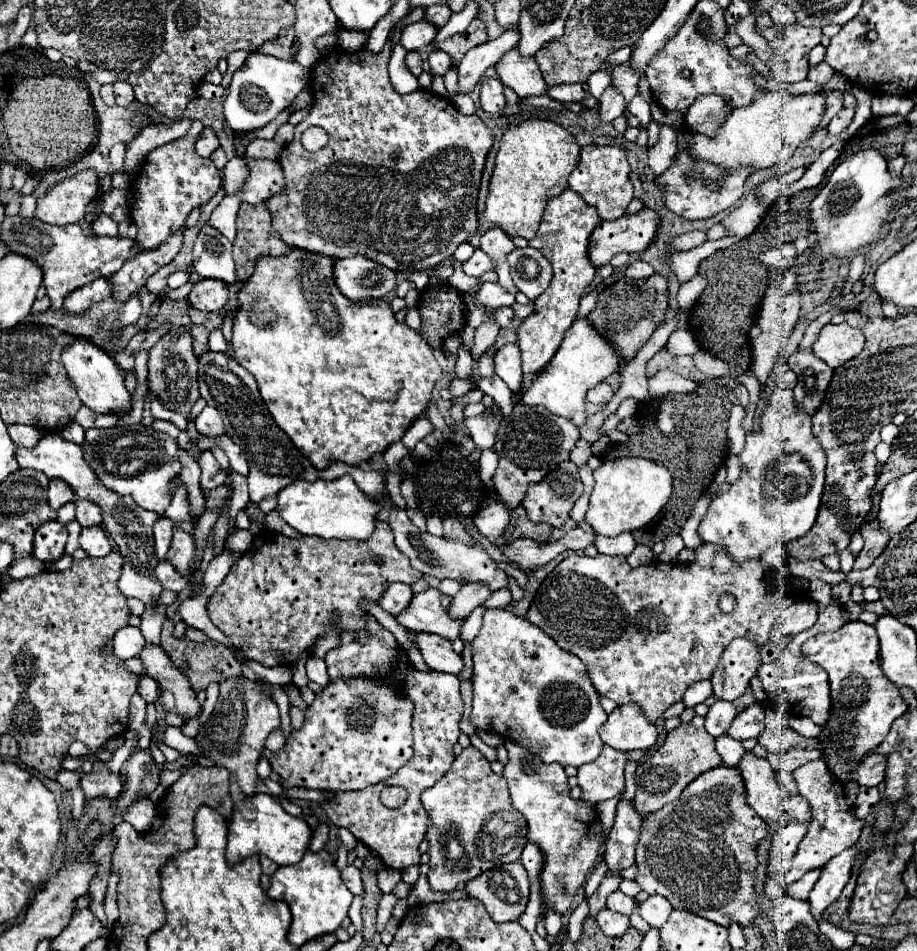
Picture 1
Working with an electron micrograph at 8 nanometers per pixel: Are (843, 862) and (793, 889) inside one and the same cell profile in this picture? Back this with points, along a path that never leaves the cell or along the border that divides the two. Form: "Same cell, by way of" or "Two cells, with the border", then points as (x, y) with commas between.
Two cells, with the border (807, 899), (809, 893), (812, 891), (812, 888), (816, 885), (816, 882), (821, 878), (823, 868)

